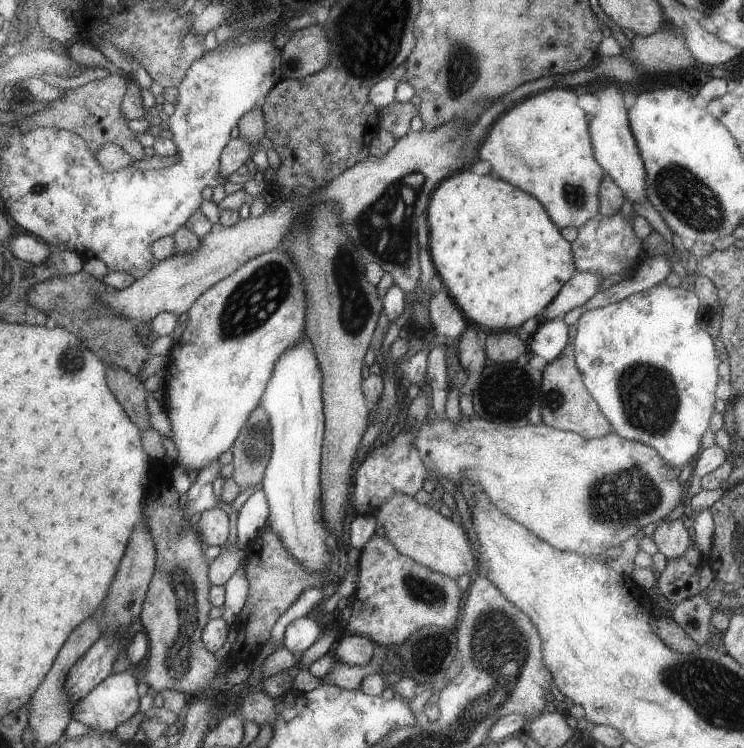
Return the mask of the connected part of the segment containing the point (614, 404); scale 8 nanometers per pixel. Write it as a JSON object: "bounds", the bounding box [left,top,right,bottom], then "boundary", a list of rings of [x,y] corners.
{"bounds":[574,280,722,470],"boundary":[[[666,280],[659,282],[656,286],[648,290],[634,293],[627,296],[621,301],[583,312],[576,326],[576,336],[574,336],[575,361],[581,372],[583,373],[584,384],[589,388],[589,392],[598,402],[604,416],[611,421],[612,432],[630,438],[630,440],[640,440],[644,444],[655,448],[660,456],[663,457],[669,465],[682,470],[687,462],[692,462],[698,454],[700,448],[700,438],[708,428],[710,416],[714,412],[714,402],[717,402],[717,396],[714,396],[714,390],[718,386],[719,364],[722,360],[716,358],[716,350],[714,350],[714,340],[712,335],[699,324],[699,296],[694,291],[687,291],[682,287],[672,287],[666,283]]]}

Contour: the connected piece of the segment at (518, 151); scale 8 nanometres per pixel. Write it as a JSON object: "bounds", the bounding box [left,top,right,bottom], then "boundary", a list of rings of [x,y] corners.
{"bounds":[476,86,604,229],"boundary":[[[552,86],[510,106],[486,131],[476,149],[481,160],[490,162],[490,173],[493,176],[500,177],[536,197],[560,229],[579,229],[598,214],[598,188],[603,182],[604,168],[596,160],[586,112],[578,106],[578,98],[572,90]]]}

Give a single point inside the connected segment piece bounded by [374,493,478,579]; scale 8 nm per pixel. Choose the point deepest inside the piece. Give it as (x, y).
(417, 531)

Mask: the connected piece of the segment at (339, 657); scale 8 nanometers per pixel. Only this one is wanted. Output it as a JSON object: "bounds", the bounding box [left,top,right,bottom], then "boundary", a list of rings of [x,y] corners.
{"bounds":[332,633,374,666],"boundary":[[[345,633],[344,638],[337,639],[332,651],[336,661],[350,666],[365,666],[374,654],[374,642],[364,635]]]}

